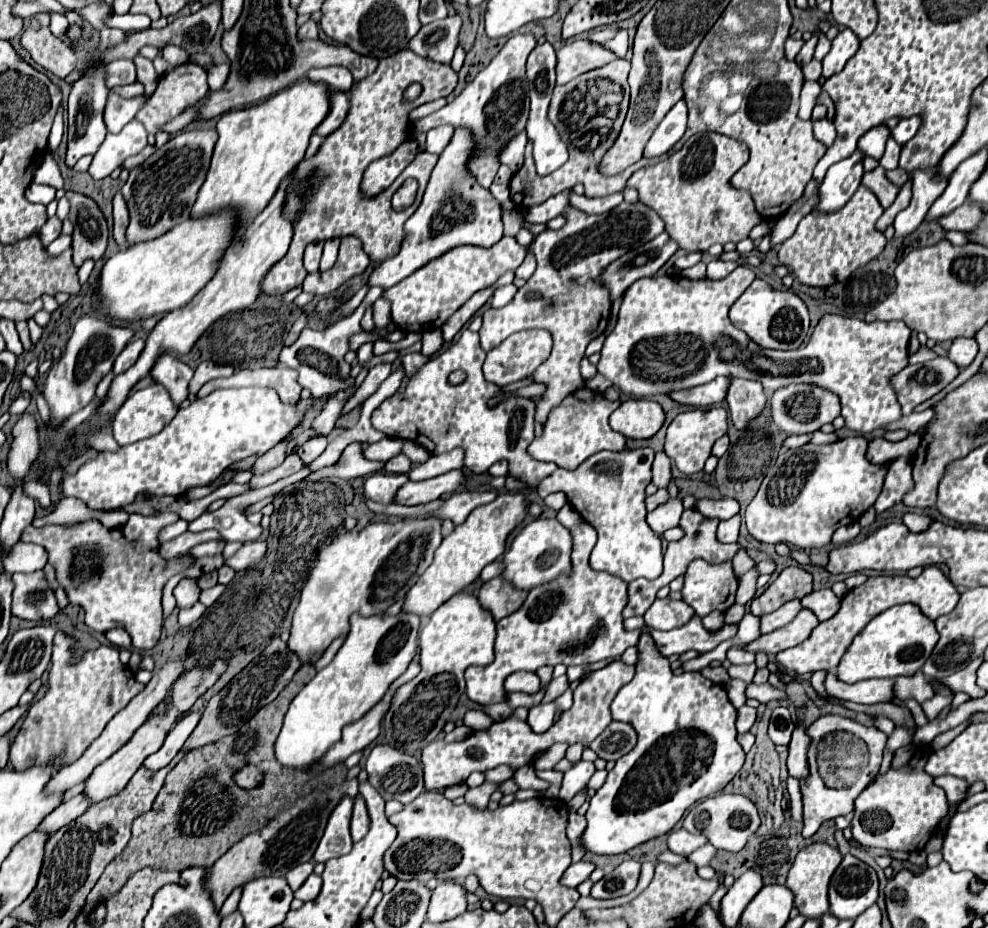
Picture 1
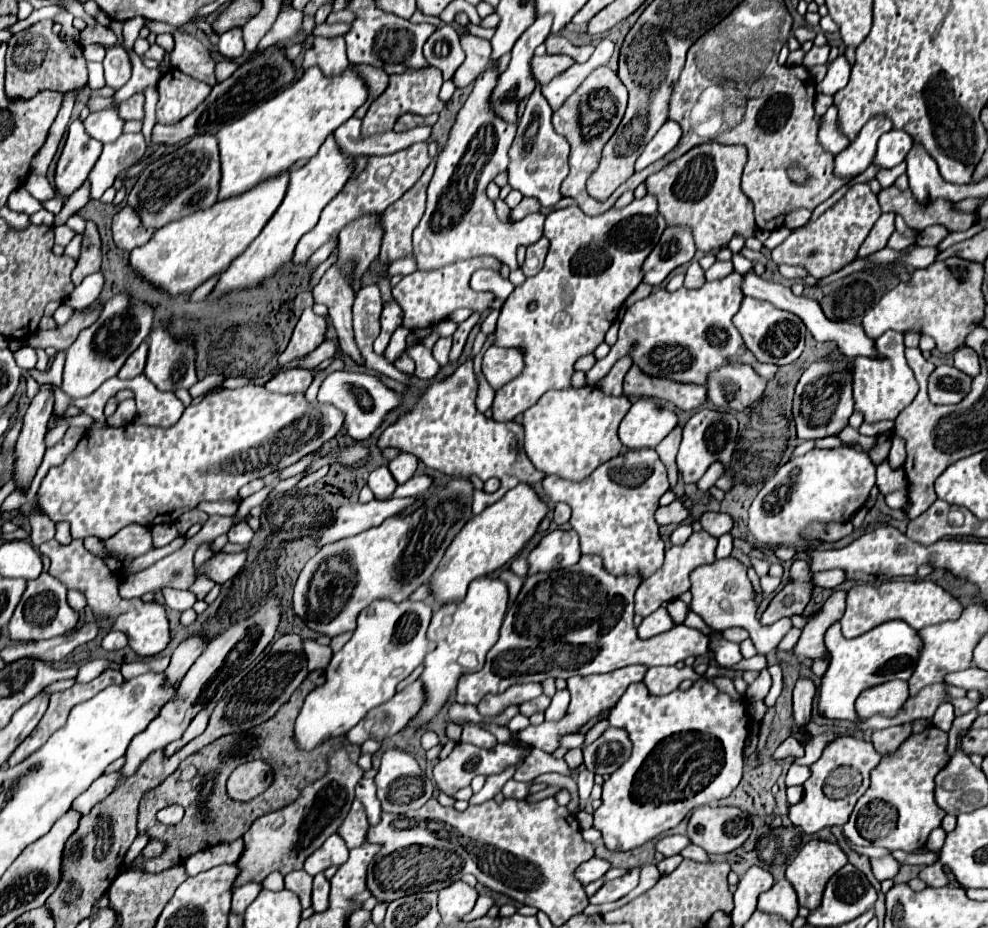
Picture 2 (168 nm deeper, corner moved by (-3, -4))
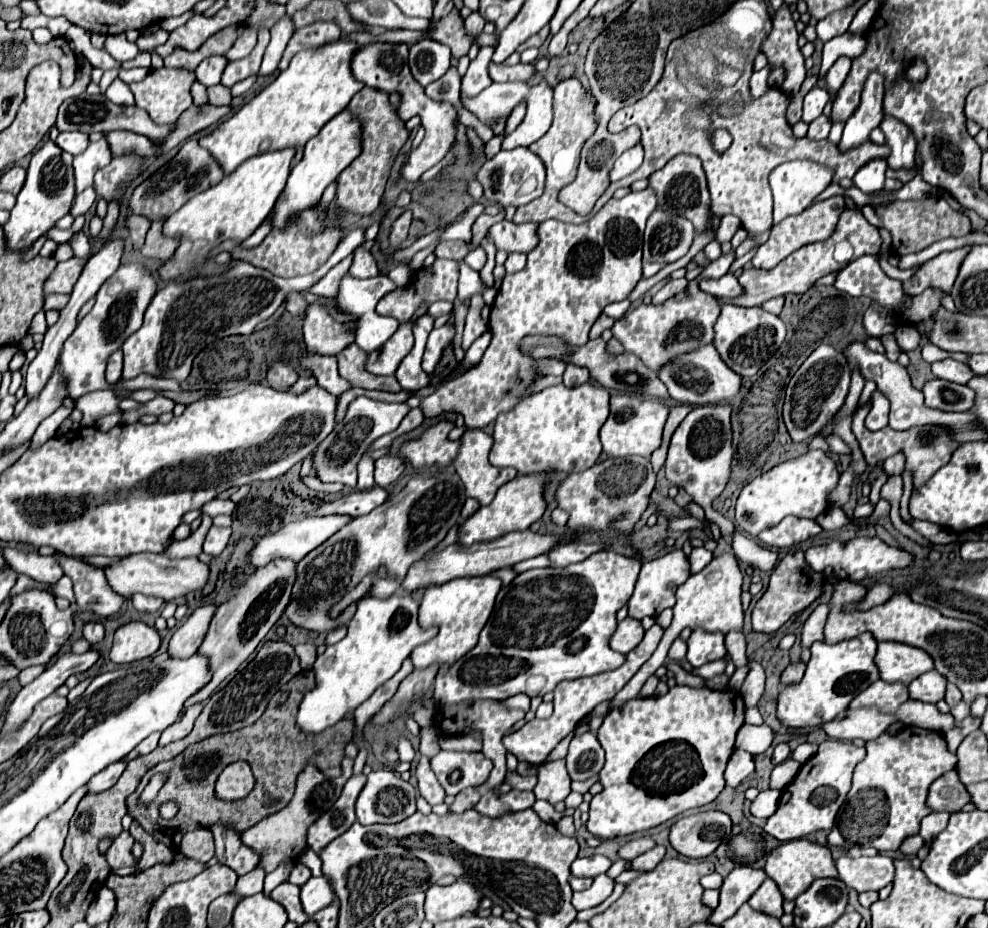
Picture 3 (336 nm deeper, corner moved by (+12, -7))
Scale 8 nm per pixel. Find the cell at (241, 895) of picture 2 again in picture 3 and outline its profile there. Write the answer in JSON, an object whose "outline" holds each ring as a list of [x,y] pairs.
{"outline":[[[254,868],[252,872],[244,874],[238,878],[236,886],[234,886],[234,894],[238,896],[250,896],[250,894],[258,894],[262,892],[262,884],[264,884],[264,870],[262,868]]]}

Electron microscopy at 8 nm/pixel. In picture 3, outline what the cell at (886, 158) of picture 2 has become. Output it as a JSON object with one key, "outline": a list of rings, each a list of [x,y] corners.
{"outline":[[[874,158],[874,162],[866,162],[856,172],[856,176],[852,180],[866,194],[876,192],[876,190],[882,190],[884,188],[884,172],[886,172],[886,168],[888,166],[886,166],[886,160],[884,158]]]}

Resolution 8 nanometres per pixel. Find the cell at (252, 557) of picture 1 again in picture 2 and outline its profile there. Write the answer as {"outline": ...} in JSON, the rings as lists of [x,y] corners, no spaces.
{"outline":[[[245,551],[237,553],[237,555],[225,555],[225,553],[215,553],[207,563],[203,563],[201,567],[195,569],[195,577],[205,575],[209,577],[213,583],[223,585],[225,581],[233,579],[241,567],[245,565]]]}

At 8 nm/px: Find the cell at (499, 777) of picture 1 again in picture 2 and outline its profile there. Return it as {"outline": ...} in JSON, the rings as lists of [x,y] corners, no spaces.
{"outline":[[[531,749],[531,753],[527,755],[527,759],[517,767],[515,771],[515,781],[533,781],[537,775],[541,773],[549,773],[549,771],[555,771],[555,773],[561,773],[561,775],[569,775],[569,767],[567,763],[561,759],[555,759],[553,755],[541,751],[541,749]]]}

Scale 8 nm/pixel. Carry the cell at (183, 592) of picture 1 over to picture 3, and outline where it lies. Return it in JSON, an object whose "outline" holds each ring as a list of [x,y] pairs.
{"outline":[[[134,594],[132,604],[140,612],[158,612],[164,606],[164,600],[162,598],[150,598],[150,596],[144,596],[144,594]]]}

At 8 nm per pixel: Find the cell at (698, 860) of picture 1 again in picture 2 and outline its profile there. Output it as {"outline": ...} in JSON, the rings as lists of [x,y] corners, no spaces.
{"outline":[[[680,854],[665,858],[657,864],[657,868],[661,874],[669,874],[675,870],[683,860]]]}

